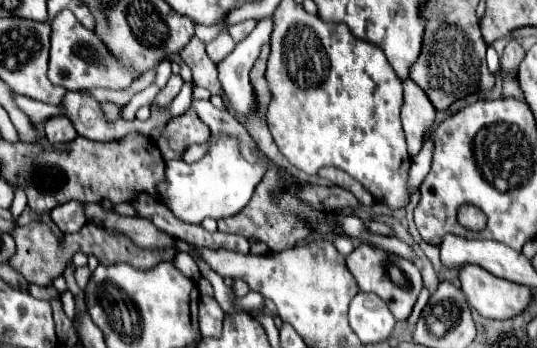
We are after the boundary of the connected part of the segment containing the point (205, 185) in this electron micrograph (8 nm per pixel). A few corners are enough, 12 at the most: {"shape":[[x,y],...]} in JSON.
{"shape":[[232,137],[196,161],[166,161],[158,201],[180,221],[224,219],[252,197],[266,165]]}

